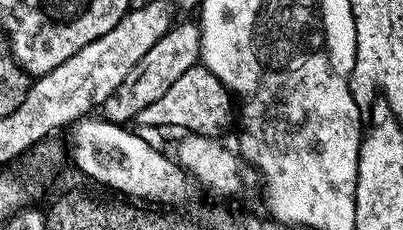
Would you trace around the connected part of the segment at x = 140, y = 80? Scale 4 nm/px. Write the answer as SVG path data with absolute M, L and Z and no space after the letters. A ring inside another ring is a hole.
M173 23L168 32L162 34L162 38L158 38L158 42L154 42L154 46L150 46L150 50L146 50L146 54L142 54L142 62L138 62L138 66L134 66L134 70L130 70L130 74L126 74L122 86L118 86L118 90L114 90L114 94L110 94L110 98L106 98L103 105L108 111L106 119L111 124L122 125L135 121L139 112L146 110L146 106L150 106L150 102L158 102L158 98L162 98L162 94L166 94L166 90L170 90L170 86L174 82L178 82L178 78L182 78L182 74L186 74L186 70L197 67L199 60L199 23Z

